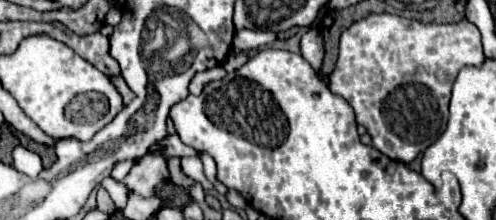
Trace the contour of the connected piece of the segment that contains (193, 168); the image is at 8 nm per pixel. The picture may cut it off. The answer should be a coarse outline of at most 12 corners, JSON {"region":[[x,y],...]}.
{"region":[[198,156],[182,158],[182,170],[206,190],[212,184],[202,172]]}

